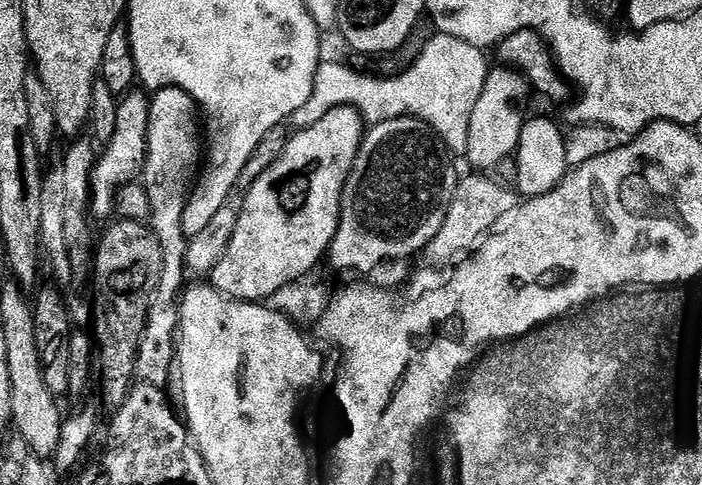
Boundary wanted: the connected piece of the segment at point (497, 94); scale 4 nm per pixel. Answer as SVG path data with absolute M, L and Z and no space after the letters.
M496 66L489 71L478 104L470 116L469 140L466 160L476 170L492 170L504 159L511 157L520 147L520 135L524 129L525 113L520 111L528 100L530 81L522 72L507 66Z

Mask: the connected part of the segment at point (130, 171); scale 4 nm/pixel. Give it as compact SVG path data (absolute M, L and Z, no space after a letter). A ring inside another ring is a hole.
M129 94L118 103L118 126L114 126L114 138L103 145L92 167L92 207L91 215L107 221L118 204L122 186L132 181L139 181L144 171L147 158L147 126L150 122L151 99L146 95Z

